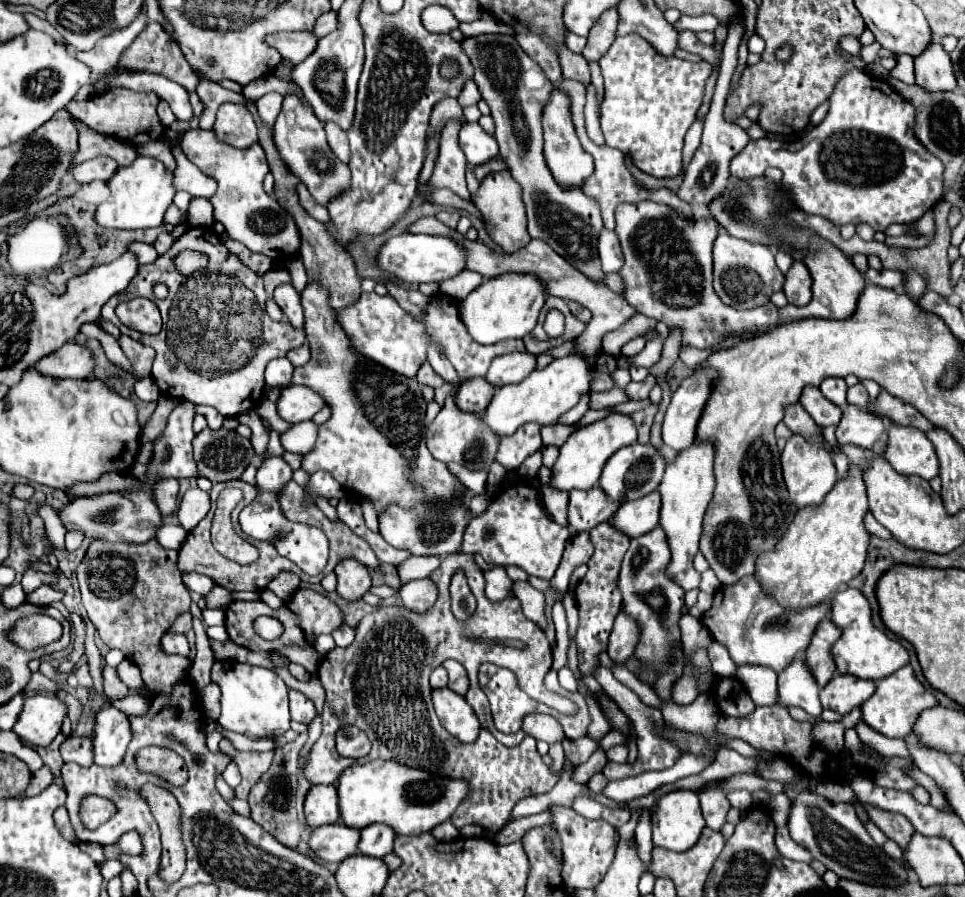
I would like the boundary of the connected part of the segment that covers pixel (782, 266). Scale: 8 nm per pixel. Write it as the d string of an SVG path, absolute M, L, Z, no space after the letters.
M778 251L775 257L776 265L782 271L783 274L786 274L790 267L792 266L794 259L790 255L789 252L784 251Z

